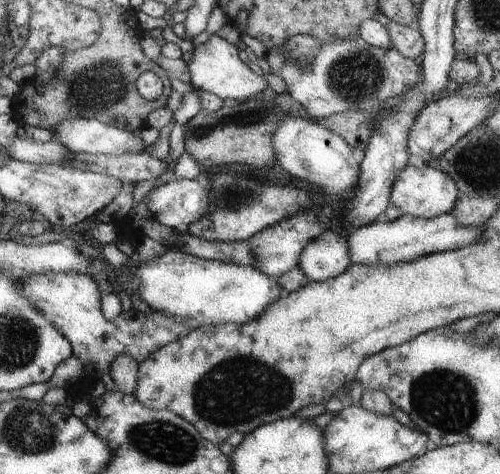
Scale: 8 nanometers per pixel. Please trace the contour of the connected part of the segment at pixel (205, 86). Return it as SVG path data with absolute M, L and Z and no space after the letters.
M213 33L205 43L194 47L191 58L186 62L193 88L196 91L216 94L223 100L233 98L237 103L261 95L268 87L265 78L262 74L253 72L247 63L242 62L238 52L237 45L219 37L216 33Z

